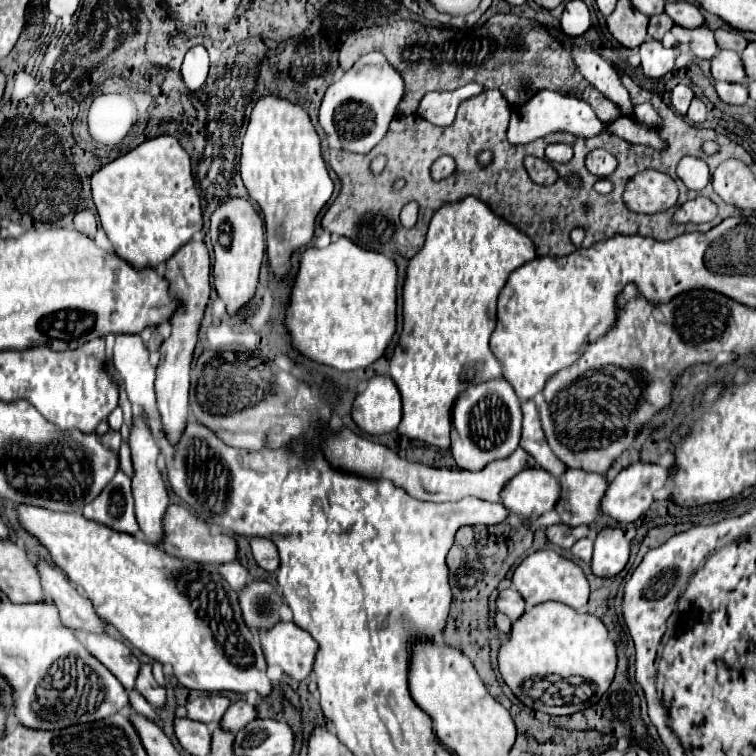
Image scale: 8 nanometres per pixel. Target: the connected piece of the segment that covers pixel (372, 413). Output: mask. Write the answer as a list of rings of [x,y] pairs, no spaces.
[[[377,375],[367,389],[355,397],[351,417],[369,435],[383,435],[397,429],[401,421],[401,397],[387,375]]]

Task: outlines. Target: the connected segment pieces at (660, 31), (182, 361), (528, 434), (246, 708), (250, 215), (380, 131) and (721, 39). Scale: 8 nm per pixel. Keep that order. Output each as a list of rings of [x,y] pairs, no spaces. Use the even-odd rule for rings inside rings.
[[[665,13],[663,15],[655,15],[651,17],[649,21],[649,37],[653,39],[663,39],[663,35],[673,27],[675,23],[671,21],[671,17],[667,17]]]
[[[195,237],[187,245],[183,245],[175,257],[167,261],[167,271],[165,277],[171,283],[169,291],[183,301],[181,309],[173,315],[171,319],[171,335],[163,341],[159,353],[159,365],[155,373],[155,397],[157,397],[157,411],[161,415],[161,425],[163,433],[167,433],[167,439],[175,445],[179,441],[183,429],[187,427],[189,419],[189,371],[191,371],[191,359],[193,359],[193,349],[197,343],[197,331],[199,323],[203,317],[203,309],[209,299],[211,291],[211,259],[209,251],[203,243],[203,239]]]
[[[525,401],[521,403],[521,411],[523,411],[523,437],[521,437],[521,447],[537,461],[539,467],[543,467],[545,471],[549,471],[553,477],[563,475],[565,465],[555,459],[555,455],[551,453],[547,439],[543,435],[541,429],[541,421],[539,421],[539,413],[533,401]]]
[[[239,699],[237,703],[233,703],[227,713],[223,715],[223,719],[219,721],[219,727],[223,731],[229,733],[237,733],[239,729],[243,729],[251,719],[255,719],[255,707],[249,705],[245,699]]]
[[[233,197],[219,203],[219,207],[211,215],[211,243],[215,253],[213,279],[215,289],[223,297],[225,307],[231,315],[237,315],[241,307],[245,307],[257,287],[257,277],[265,253],[265,227],[257,213],[257,207],[251,199]]]
[[[379,51],[367,53],[345,71],[341,81],[333,83],[321,103],[319,123],[329,137],[337,137],[345,151],[369,153],[387,133],[391,119],[397,113],[397,105],[403,99],[403,79],[387,63]]]
[[[719,29],[719,31],[715,31],[715,39],[717,39],[719,49],[733,49],[737,53],[741,53],[749,45],[749,41],[745,39],[745,35],[739,33],[739,31]]]

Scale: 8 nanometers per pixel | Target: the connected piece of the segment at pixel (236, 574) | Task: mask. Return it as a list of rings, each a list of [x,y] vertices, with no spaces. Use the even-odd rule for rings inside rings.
[[[235,561],[233,563],[223,563],[223,565],[219,565],[219,573],[221,573],[223,579],[229,581],[229,585],[235,591],[241,591],[249,583],[249,573],[241,563],[235,563]]]

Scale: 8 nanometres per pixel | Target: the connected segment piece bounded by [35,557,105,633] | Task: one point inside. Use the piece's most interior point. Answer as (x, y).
(76, 611)

